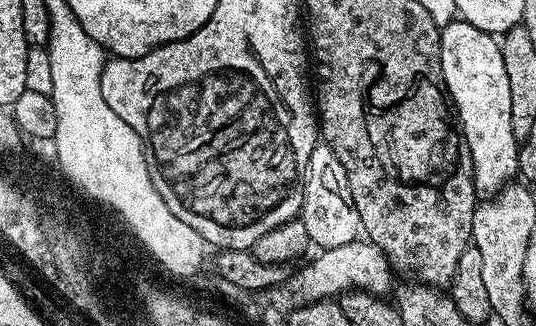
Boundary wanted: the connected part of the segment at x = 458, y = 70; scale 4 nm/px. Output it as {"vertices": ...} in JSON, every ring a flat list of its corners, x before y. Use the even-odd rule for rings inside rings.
{"vertices":[[454,20,440,31,440,63,459,129,472,161,477,191,491,196,504,189,518,174,518,140,510,124,510,79,502,64,500,42,463,20]]}

